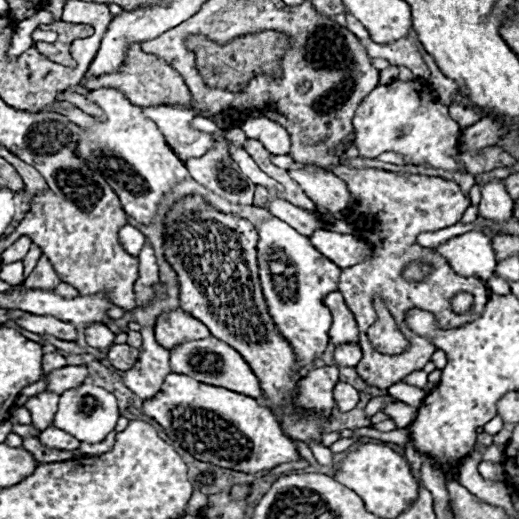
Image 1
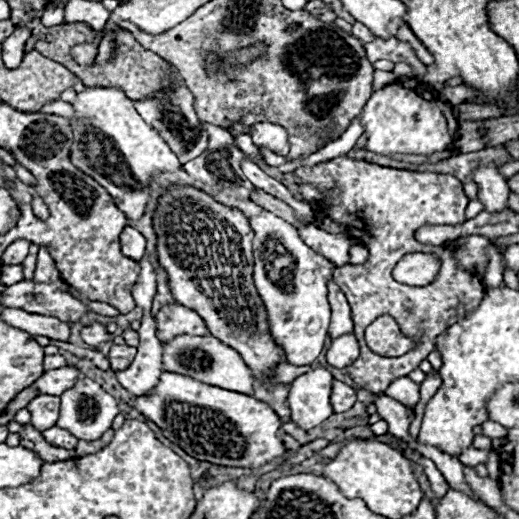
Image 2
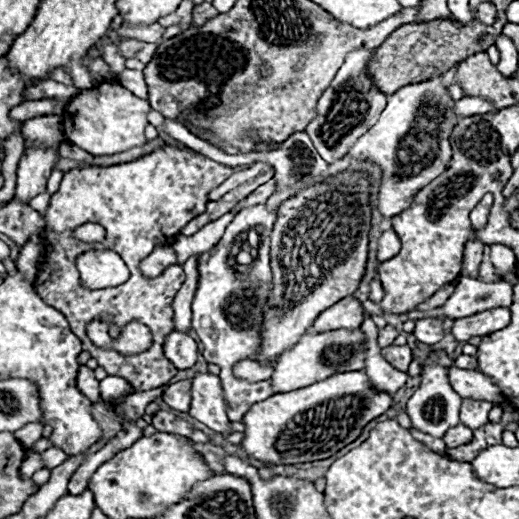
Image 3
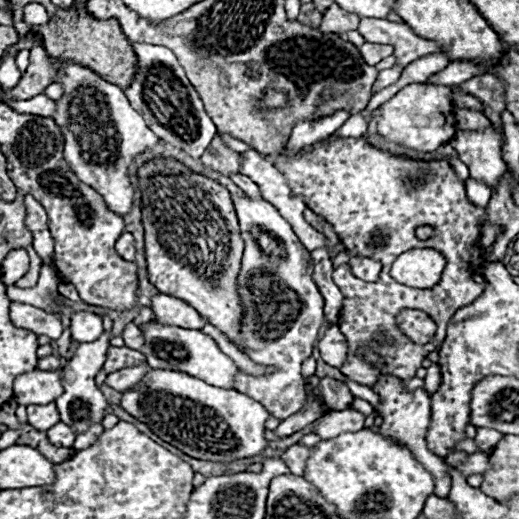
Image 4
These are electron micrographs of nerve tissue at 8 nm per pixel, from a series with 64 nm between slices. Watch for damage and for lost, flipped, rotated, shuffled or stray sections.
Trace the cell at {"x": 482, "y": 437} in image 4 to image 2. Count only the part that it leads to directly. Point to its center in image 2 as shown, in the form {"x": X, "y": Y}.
{"x": 494, "y": 430}

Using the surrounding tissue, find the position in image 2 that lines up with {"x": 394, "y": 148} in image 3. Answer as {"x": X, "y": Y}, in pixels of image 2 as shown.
{"x": 124, "y": 148}

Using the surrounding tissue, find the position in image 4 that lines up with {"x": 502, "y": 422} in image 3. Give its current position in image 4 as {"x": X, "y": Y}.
{"x": 16, "y": 422}

